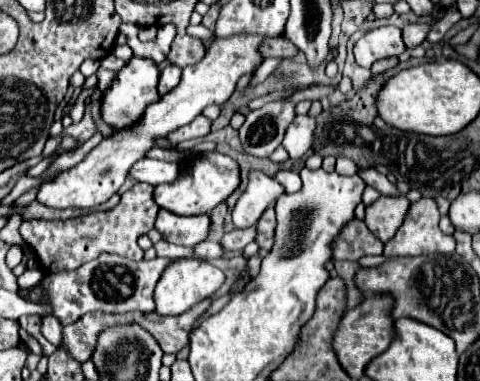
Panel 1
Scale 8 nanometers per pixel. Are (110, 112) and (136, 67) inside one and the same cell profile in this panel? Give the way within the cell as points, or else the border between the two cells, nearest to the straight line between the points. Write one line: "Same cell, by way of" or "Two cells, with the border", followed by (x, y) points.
Same cell, by way of (139, 78)

